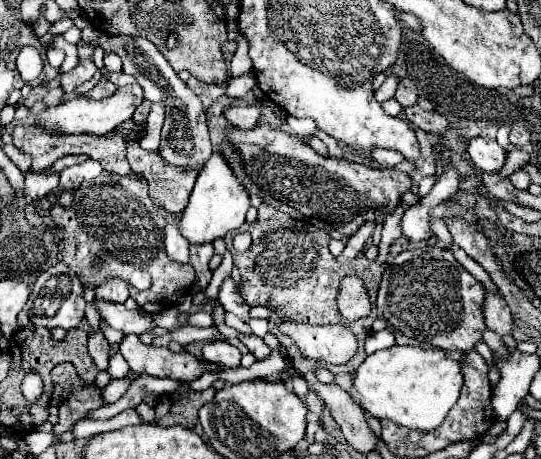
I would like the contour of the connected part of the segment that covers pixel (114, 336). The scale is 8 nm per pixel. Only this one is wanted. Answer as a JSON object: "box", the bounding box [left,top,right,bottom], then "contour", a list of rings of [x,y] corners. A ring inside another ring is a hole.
{"box":[99,319,124,344],"contour":[[[103,319],[100,320],[99,327],[101,331],[103,331],[106,339],[110,344],[120,343],[122,341],[121,339],[124,336],[123,332],[114,330],[113,328],[109,327],[109,325],[107,325]]]}

